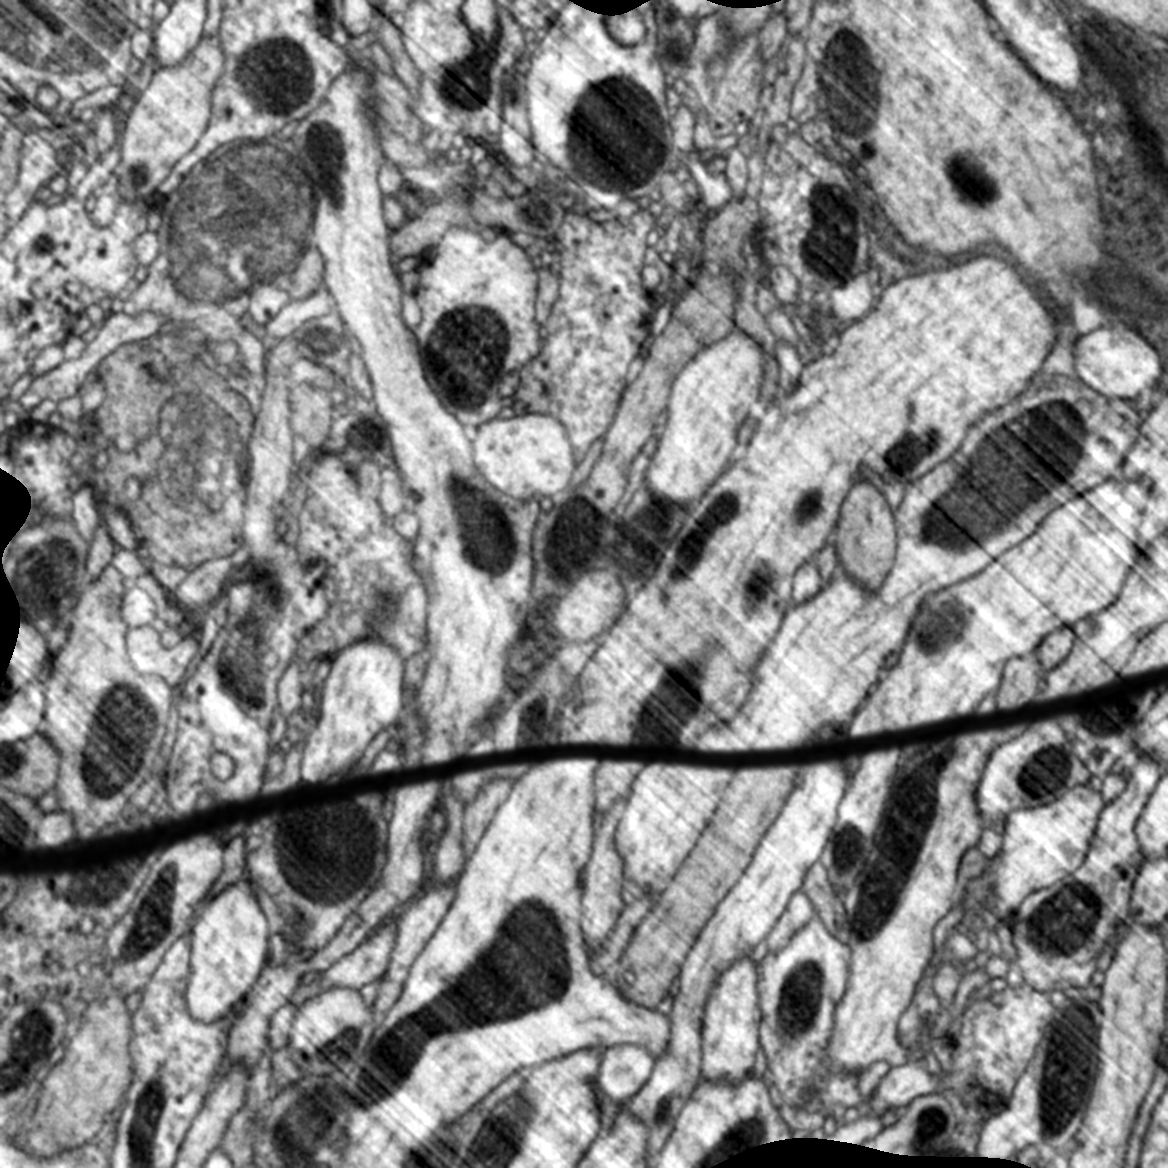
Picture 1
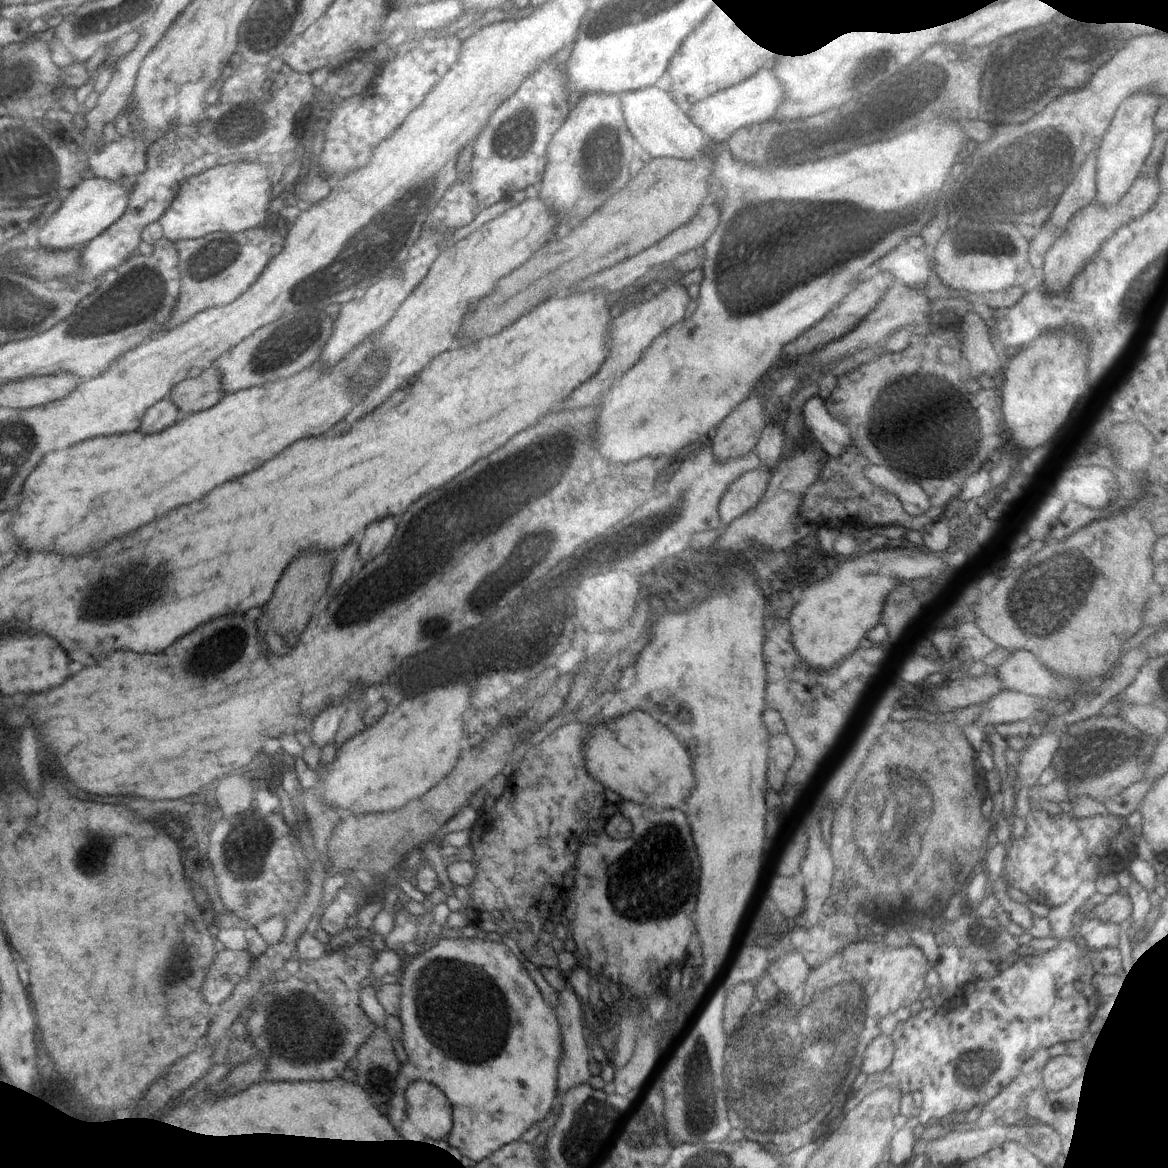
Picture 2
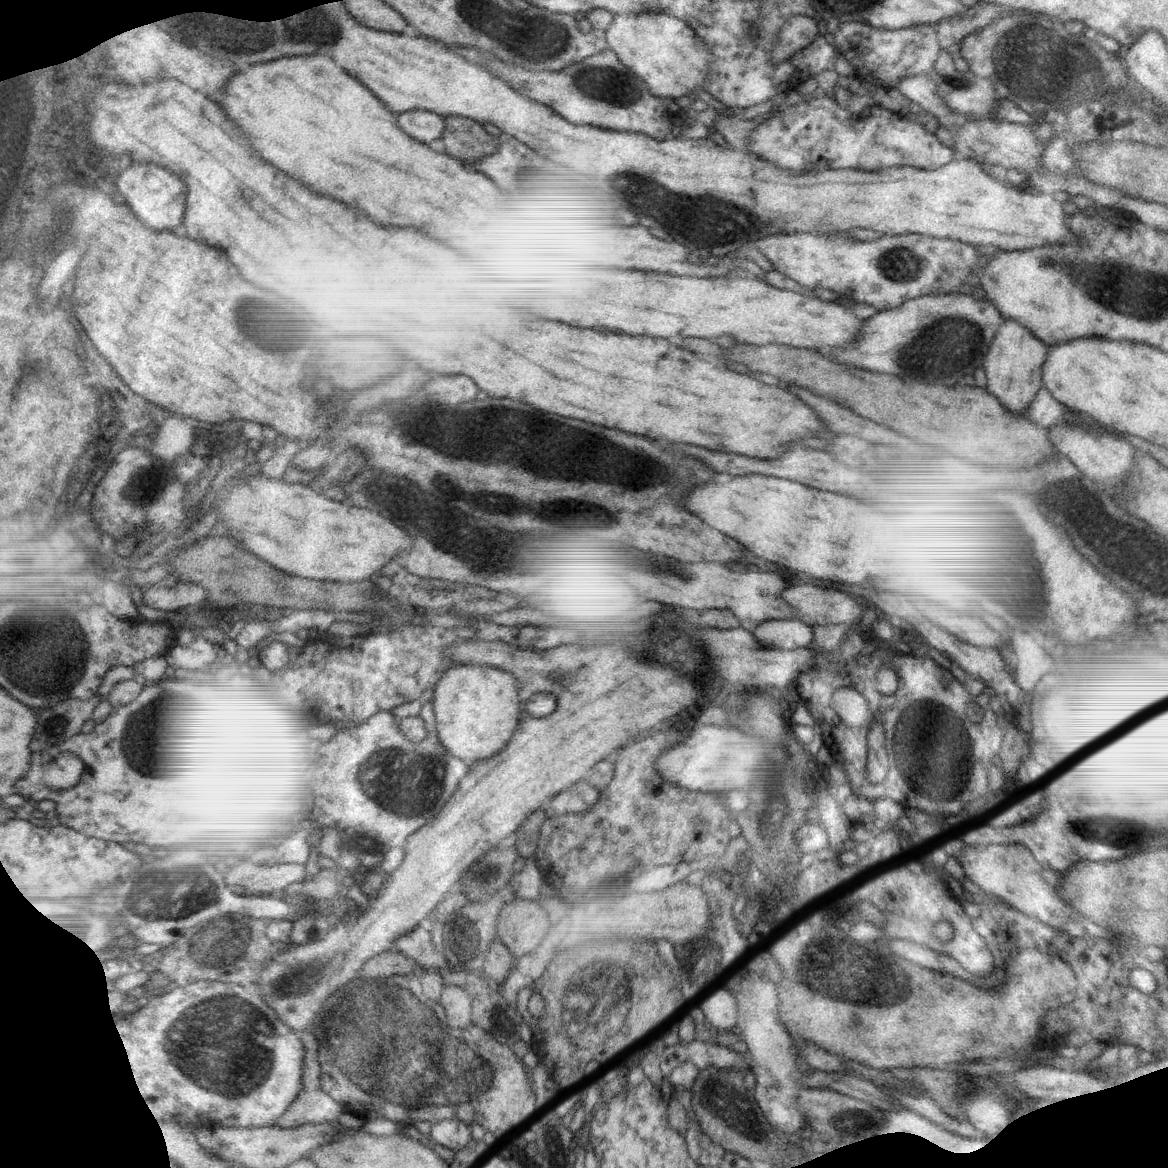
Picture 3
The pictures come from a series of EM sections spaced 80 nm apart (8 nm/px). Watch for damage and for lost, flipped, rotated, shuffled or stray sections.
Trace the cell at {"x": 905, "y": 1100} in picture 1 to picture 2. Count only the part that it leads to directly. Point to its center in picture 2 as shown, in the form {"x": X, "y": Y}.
{"x": 436, "y": 14}

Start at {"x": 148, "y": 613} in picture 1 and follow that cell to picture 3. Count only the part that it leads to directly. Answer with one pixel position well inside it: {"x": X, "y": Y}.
{"x": 719, "y": 1005}

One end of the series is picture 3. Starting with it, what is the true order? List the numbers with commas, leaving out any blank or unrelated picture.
3, 2, 1

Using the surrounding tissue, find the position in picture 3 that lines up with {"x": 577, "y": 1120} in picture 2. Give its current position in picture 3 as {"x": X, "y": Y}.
{"x": 170, "y": 863}

